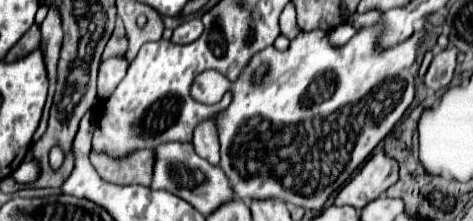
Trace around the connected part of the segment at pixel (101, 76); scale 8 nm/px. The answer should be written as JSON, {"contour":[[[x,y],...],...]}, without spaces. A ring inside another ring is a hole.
{"contour":[[[112,57],[104,61],[98,73],[98,95],[108,97],[118,85],[118,81],[126,75],[126,69],[128,69],[128,63],[124,57]]]}

